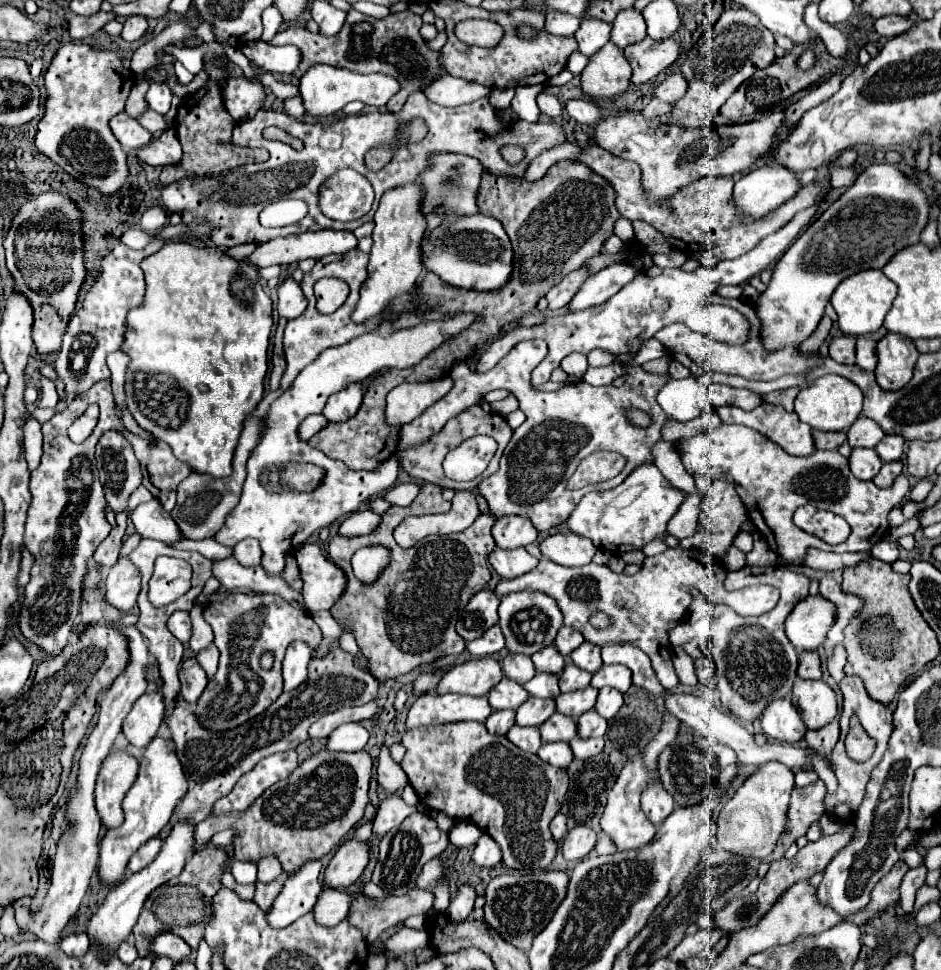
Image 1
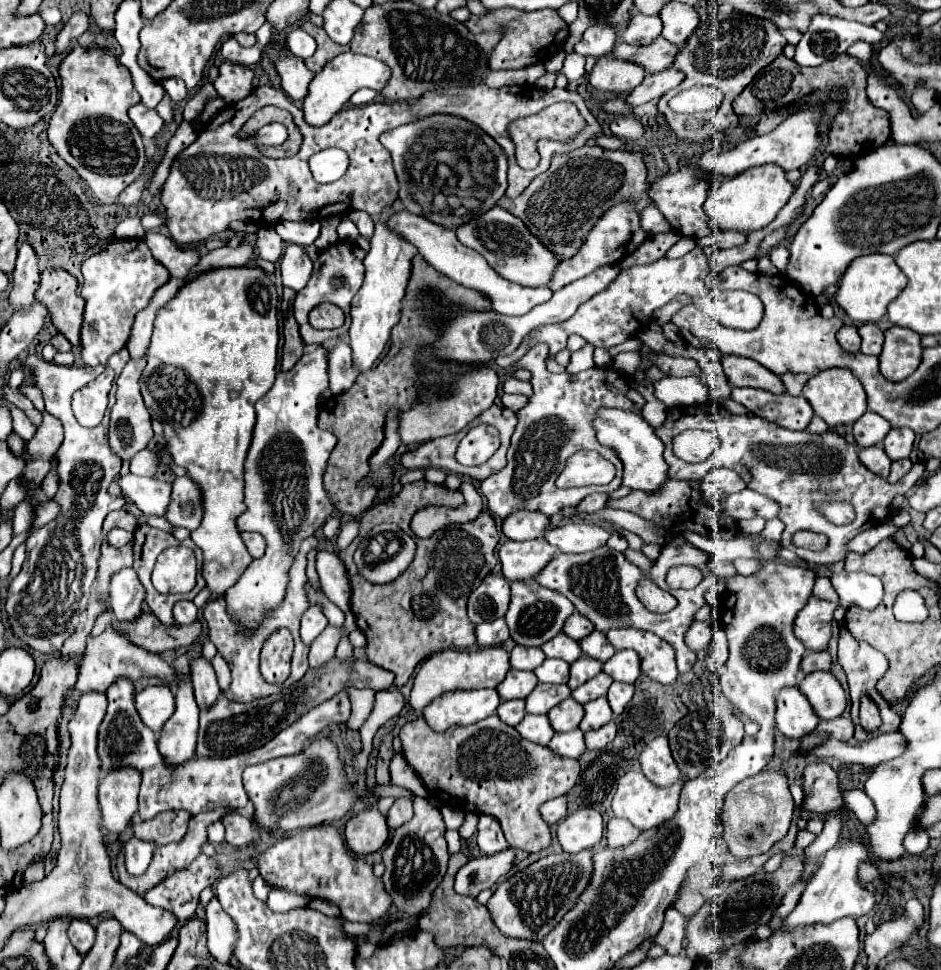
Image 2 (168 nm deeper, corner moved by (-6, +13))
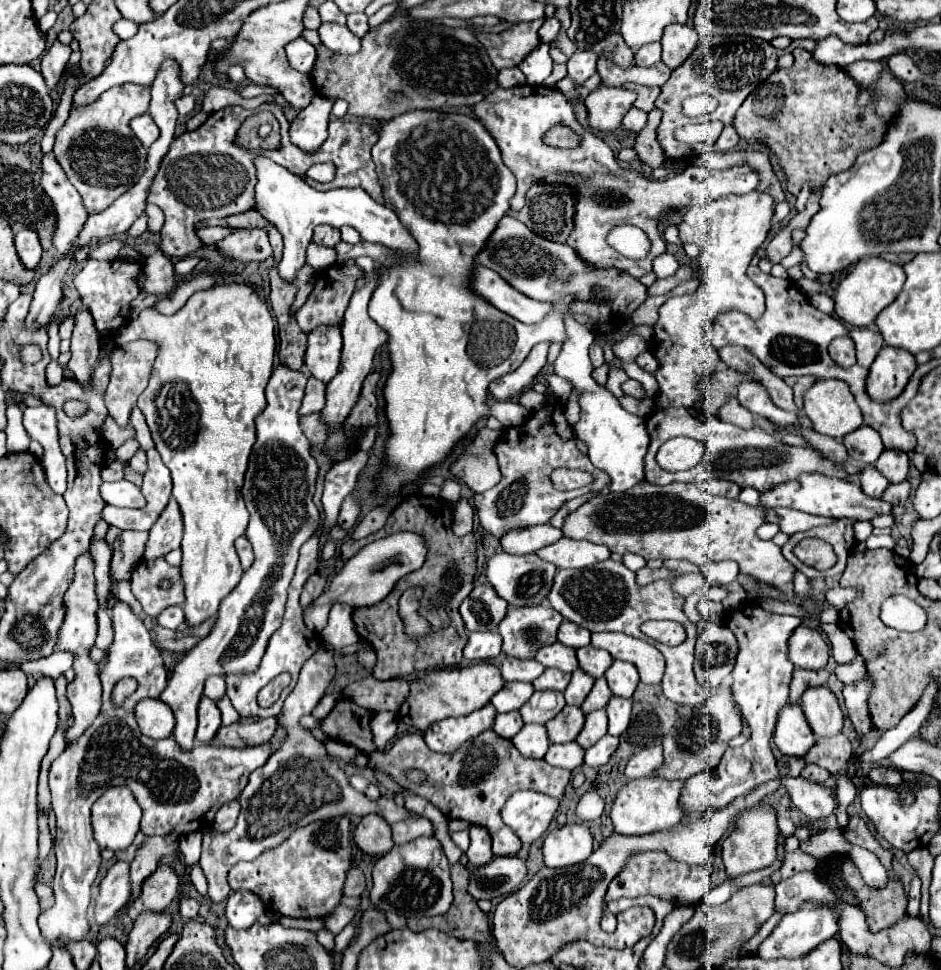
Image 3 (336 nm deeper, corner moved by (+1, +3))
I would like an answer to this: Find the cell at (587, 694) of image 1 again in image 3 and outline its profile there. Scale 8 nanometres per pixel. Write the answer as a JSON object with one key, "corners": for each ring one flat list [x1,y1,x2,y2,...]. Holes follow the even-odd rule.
{"corners":[[605,677,597,679,595,685,593,685,593,689,591,689,591,693,587,695,587,701,581,705,583,713,591,713,591,711,595,711,595,709,603,709,603,707,609,703,611,695,613,695,613,693,611,693]]}

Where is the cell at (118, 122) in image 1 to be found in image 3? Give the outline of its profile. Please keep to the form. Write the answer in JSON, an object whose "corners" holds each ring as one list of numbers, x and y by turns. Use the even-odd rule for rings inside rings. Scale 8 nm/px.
{"corners":[[145,113,141,117,135,117,131,121,131,129,139,137,139,141,143,143,143,147,149,147,159,137,159,127,155,125,155,121,151,119,149,113]]}

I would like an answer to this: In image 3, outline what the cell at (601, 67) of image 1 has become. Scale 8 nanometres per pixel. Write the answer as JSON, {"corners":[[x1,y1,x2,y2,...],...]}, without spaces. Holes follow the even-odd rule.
{"corners":[[601,85,597,91,589,93,585,99,587,121,591,129,601,133,611,133,621,127,623,117,633,107,635,93,623,87,607,87]]}

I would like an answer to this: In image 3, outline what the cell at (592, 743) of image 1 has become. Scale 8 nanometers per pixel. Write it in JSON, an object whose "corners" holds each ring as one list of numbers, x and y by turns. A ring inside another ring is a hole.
{"corners":[[605,735,601,737,593,747,587,749,585,753,585,765,587,767,601,767,609,761,609,757,615,753,619,745,619,739,613,737,613,735]]}

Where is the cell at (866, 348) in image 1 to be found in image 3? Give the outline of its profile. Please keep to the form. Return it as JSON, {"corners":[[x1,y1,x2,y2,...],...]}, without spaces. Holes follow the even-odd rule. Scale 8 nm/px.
{"corners":[[851,329,849,337,855,343,857,349,857,363,861,367,871,367,871,363,875,361,877,353,883,347,883,337,879,331,869,331,869,329]]}

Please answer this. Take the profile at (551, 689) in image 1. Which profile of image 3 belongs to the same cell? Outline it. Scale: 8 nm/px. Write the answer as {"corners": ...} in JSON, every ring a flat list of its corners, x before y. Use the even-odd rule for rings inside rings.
{"corners":[[545,669,541,677,537,677,533,681,535,689,537,691,565,691,565,687,569,685,569,679,571,679,571,673,563,673,559,669]]}

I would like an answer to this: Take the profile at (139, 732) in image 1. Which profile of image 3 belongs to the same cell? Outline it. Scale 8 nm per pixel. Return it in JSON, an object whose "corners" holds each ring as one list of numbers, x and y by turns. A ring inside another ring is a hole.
{"corners":[[143,699,135,707,135,717,143,735,151,739,171,737,175,729,173,711,161,699]]}

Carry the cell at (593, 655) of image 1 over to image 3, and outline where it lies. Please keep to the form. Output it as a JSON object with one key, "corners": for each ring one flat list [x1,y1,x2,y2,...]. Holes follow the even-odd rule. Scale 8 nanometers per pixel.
{"corners":[[587,645,587,647,581,647,577,649,577,657,579,657,579,667,589,673,591,677,599,679,605,675,605,671,611,667,613,663,613,657,603,651,603,649,595,649,593,645]]}

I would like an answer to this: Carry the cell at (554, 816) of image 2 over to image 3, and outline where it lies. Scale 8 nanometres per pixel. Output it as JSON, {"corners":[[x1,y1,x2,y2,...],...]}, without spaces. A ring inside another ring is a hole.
{"corners":[[523,789,513,793,513,797,503,805,501,819,521,839,523,851,527,851,527,847,547,831,557,809,557,799,533,789]]}

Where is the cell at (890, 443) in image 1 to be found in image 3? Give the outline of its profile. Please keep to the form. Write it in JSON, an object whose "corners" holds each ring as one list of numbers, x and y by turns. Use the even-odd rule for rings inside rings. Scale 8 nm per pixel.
{"corners":[[885,449,881,457,877,459,875,467,891,483,901,483,907,479,907,473,909,473,909,457,907,453,897,451,897,449]]}

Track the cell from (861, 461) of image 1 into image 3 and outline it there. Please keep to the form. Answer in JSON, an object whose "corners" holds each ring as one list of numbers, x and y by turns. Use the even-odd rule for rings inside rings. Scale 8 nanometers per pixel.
{"corners":[[865,467,863,477,859,477,859,485,865,495,881,497,883,491,889,487,889,481,875,467]]}

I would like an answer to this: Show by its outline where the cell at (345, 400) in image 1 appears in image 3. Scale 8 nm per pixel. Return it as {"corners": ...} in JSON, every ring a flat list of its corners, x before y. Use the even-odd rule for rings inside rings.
{"corners":[[319,325,309,333,309,347,305,353,305,365,313,377,331,381,339,371,343,337,341,325]]}

